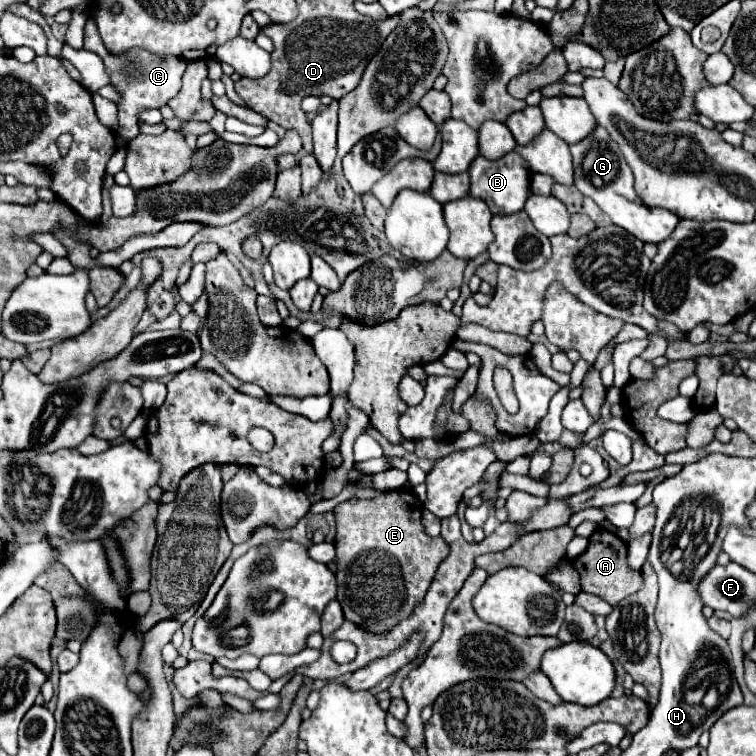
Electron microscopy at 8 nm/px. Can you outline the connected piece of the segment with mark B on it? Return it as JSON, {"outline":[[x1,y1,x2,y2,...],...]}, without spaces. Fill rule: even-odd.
{"outline":[[511,151,509,155,505,155,501,159,495,159,495,161,485,159,483,155,477,155,477,159,471,161,469,175,471,175,471,195,477,199,483,199,493,215,509,215,509,213,521,211,527,197,531,195,529,165,515,151]]}

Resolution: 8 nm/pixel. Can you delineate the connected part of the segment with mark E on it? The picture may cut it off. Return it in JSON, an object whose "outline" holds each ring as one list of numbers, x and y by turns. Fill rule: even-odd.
{"outline":[[387,491,373,501,349,499,335,507,337,535,335,535,335,565,337,565,337,601,345,619,371,631,385,633,393,629,401,619,413,613,413,607,423,601,423,595,435,579,439,563,447,559,449,547,441,537,427,537,421,525,423,505,411,491]]}

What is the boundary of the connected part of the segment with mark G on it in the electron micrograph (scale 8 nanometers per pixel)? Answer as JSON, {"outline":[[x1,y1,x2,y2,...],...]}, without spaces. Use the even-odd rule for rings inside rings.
{"outline":[[597,125,587,139,569,147,573,157,573,171,575,171,575,187,585,195,591,197,617,227,623,227,643,243,661,243,665,241,679,223,679,217,673,211,661,207,645,207,645,203,637,197,633,189,633,171,623,159,619,145,607,135,607,129]]}

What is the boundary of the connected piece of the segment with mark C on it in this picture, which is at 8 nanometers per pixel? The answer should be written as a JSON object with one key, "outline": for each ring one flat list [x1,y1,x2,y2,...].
{"outline":[[93,15,87,19,87,25,85,25,85,49,97,53,103,59,109,81,121,95,121,99,117,101,117,119,119,119,117,135,123,139,123,143,129,143,135,133,141,133,137,123,139,111,163,107,181,89,181,77,187,67,185,59,179,59,175,55,151,55,151,51,139,49,139,47,125,51,123,55,111,55,111,51,107,51,101,41]]}

